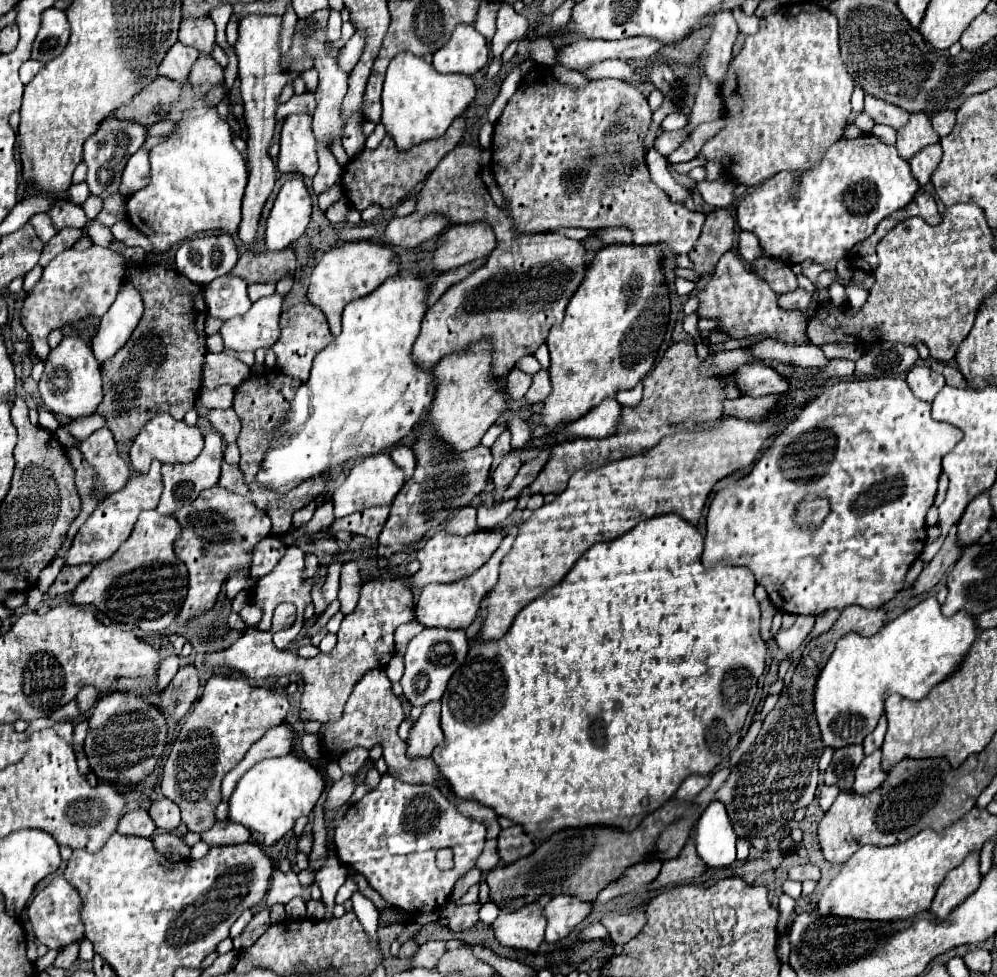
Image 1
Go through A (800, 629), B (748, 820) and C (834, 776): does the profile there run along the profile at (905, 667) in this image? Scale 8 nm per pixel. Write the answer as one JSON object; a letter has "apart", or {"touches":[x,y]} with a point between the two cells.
{"A":"apart","B":{"touches":[821,669]},"C":{"touches":[848,745]}}

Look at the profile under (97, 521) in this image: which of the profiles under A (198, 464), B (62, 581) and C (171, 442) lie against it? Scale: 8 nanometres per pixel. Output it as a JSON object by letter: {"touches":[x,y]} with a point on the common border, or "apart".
{"A":{"touches":[162,485]},"B":{"touches":[80,564]},"C":{"touches":[149,467]}}

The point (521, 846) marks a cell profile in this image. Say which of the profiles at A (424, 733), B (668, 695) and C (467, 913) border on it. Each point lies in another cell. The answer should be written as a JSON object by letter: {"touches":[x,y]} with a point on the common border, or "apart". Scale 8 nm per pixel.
{"A":"apart","B":{"touches":[524,830]},"C":"apart"}

